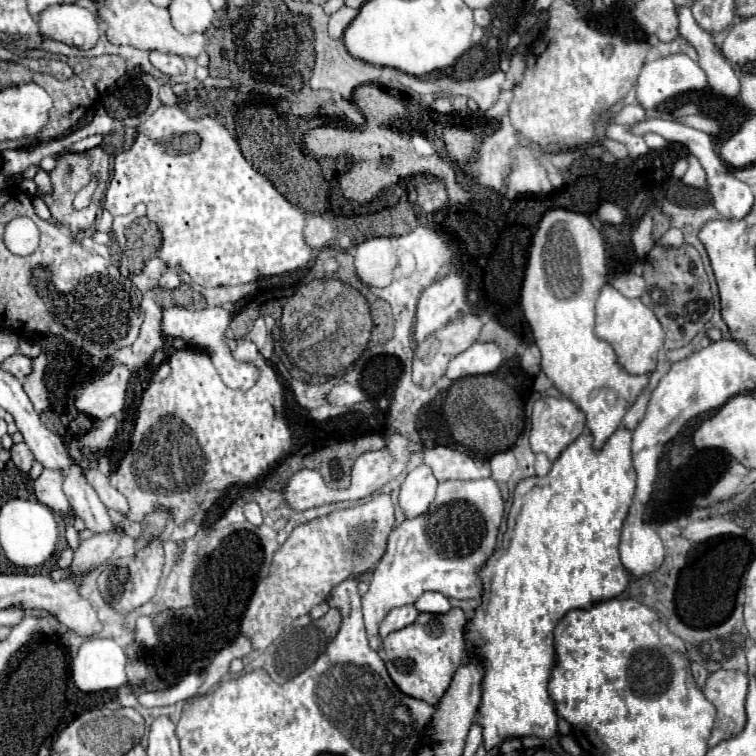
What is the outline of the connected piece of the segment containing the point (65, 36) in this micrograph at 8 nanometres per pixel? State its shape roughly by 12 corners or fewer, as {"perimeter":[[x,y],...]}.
{"perimeter":[[80,5],[48,7],[42,35],[80,49],[100,37],[96,15]]}

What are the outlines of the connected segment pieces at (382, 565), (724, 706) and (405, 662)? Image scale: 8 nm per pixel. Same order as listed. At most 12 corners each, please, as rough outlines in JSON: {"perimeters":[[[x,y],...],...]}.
{"perimeters":[[[442,481],[388,535],[362,597],[378,623],[424,591],[480,597],[496,549],[496,481]],[[716,671],[704,685],[716,707],[708,747],[746,725],[748,677]],[[420,613],[386,637],[398,689],[436,705],[464,661],[466,617]]]}

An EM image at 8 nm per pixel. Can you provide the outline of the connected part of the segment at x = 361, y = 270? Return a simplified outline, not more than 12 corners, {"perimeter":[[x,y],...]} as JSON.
{"perimeter":[[390,237],[356,249],[356,273],[368,287],[394,279],[398,257]]}

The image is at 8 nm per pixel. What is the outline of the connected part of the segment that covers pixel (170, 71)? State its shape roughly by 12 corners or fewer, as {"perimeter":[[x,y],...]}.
{"perimeter":[[150,51],[150,63],[168,77],[186,71],[176,55]]}

